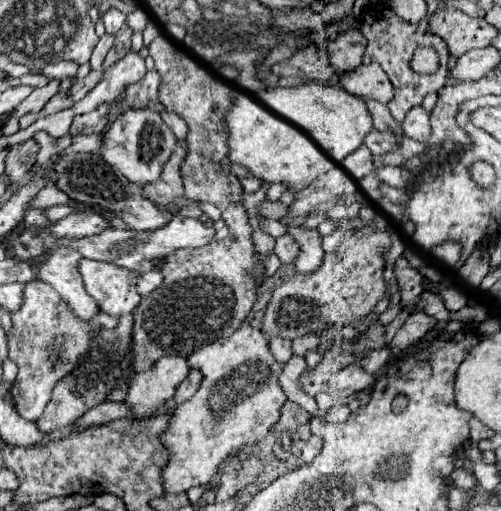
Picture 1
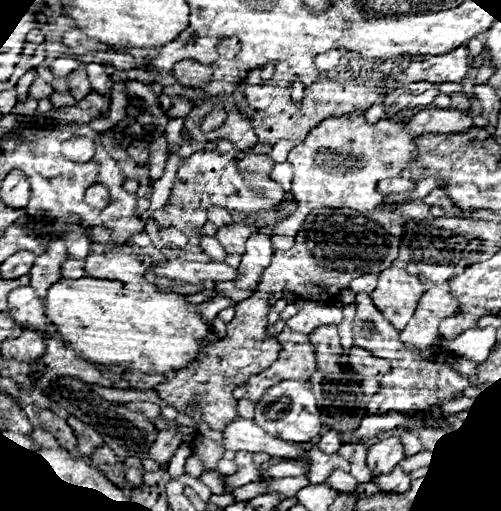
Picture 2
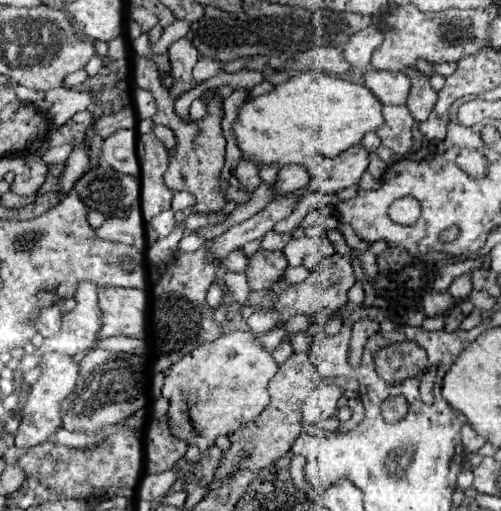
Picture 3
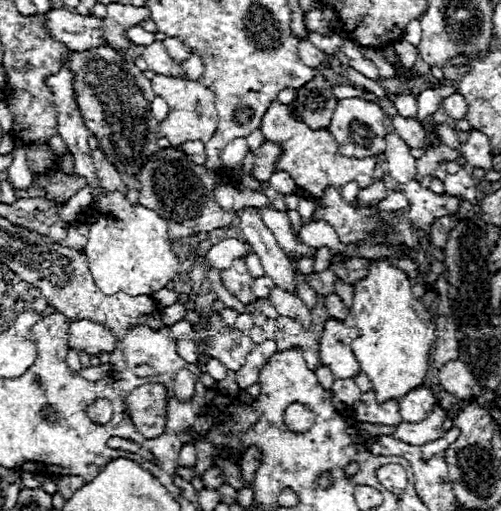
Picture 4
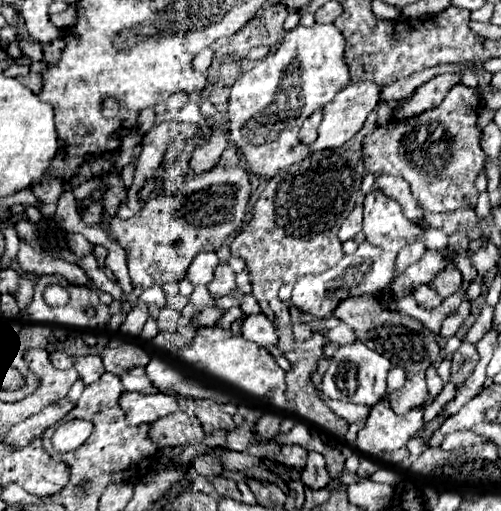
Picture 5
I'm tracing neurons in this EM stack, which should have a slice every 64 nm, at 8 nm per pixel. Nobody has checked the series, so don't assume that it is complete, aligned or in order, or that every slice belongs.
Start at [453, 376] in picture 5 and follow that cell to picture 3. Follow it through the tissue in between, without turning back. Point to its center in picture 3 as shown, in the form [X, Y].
[31, 171]

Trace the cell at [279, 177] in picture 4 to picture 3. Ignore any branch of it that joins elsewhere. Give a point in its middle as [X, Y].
[165, 223]

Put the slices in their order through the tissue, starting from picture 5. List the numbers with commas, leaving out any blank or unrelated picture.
5, 1, 2, 3, 4

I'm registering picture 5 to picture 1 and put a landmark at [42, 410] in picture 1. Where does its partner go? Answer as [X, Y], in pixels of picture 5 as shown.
[447, 93]

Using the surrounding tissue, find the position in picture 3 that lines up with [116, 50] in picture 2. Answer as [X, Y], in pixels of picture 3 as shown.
[478, 330]

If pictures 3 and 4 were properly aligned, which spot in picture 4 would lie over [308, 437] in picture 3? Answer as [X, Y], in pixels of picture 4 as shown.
[70, 325]

